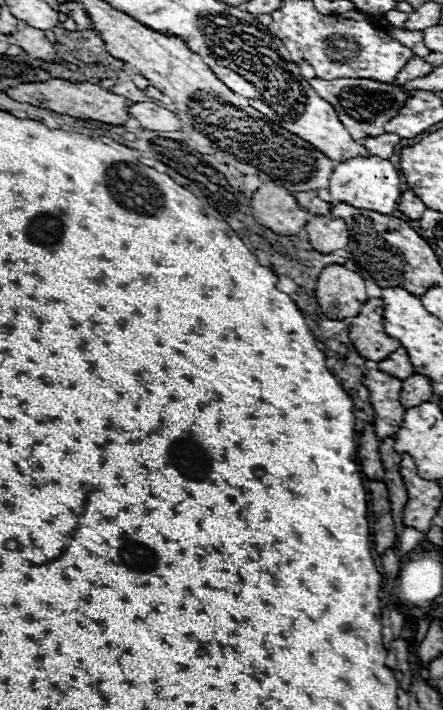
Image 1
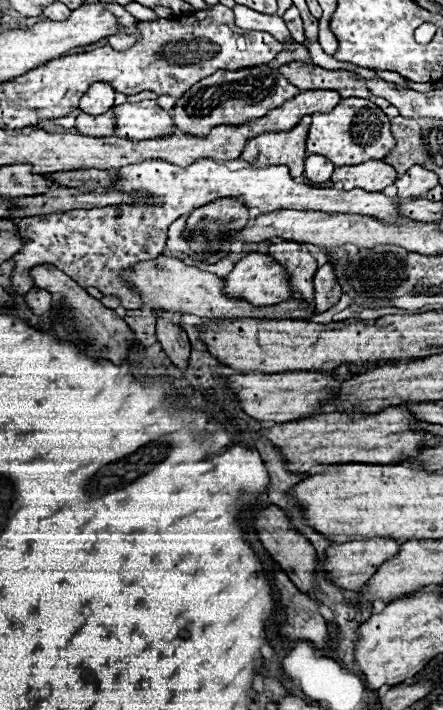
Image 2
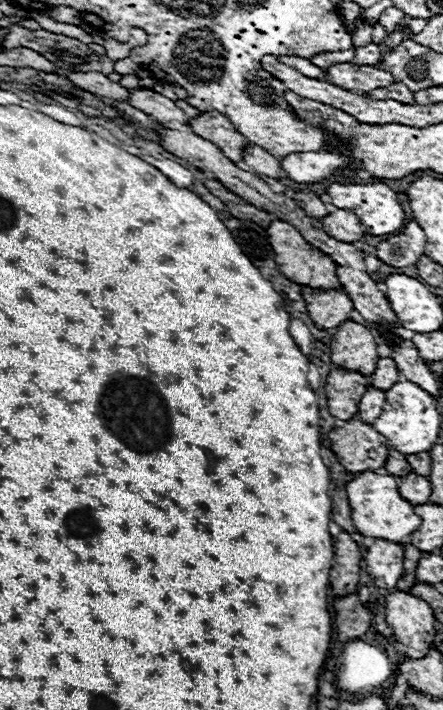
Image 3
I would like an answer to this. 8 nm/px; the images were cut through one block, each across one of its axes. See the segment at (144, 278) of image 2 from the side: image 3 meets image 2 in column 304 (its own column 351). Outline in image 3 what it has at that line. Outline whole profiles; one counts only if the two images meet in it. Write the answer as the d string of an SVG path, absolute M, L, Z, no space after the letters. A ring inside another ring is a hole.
M302 286L302 298L306 302L306 310L312 322L324 330L336 328L342 322L350 320L350 312L354 308L350 298L340 290Z

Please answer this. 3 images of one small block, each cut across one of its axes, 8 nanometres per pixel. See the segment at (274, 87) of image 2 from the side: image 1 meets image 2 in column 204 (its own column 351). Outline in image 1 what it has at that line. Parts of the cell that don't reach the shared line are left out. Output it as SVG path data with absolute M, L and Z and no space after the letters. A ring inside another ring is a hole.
M312 78L310 86L324 98L334 104L338 118L342 124L346 124L346 130L354 140L368 138L368 136L380 136L384 134L384 124L398 114L398 110L404 106L404 102L414 96L416 92L404 92L400 86L378 82L378 80L366 80L366 78L336 78L336 80L322 80Z

